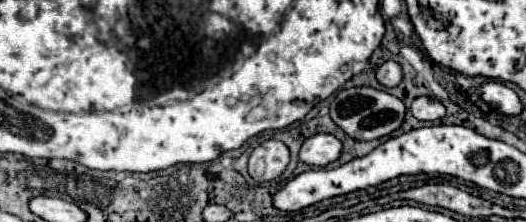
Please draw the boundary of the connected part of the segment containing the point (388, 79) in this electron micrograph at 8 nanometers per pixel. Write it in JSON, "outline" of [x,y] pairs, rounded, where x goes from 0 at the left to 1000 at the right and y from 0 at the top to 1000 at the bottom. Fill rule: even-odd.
{"outline":[[[736,275],[717,311],[717,365],[732,392],[751,392],[762,374],[762,356],[766,356],[766,320],[755,275]]]}

